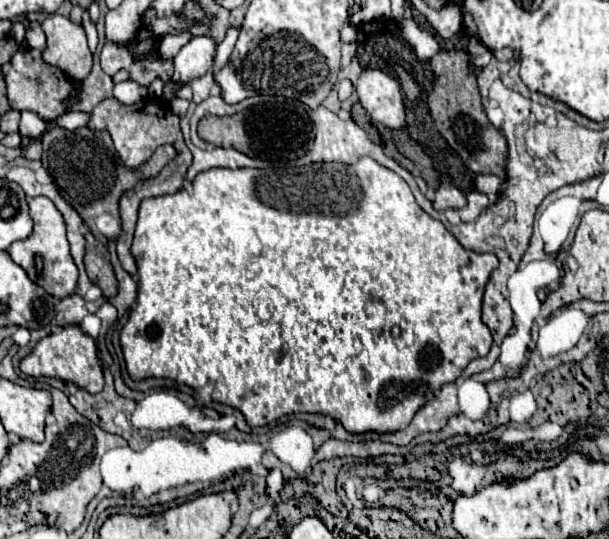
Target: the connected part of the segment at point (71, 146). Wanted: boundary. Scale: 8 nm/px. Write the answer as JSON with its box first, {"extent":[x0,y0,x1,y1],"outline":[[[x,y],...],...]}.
{"extent":[41,128,173,230],"outline":[[[53,128],[41,138],[41,142],[43,142],[43,166],[55,178],[59,194],[79,212],[79,216],[91,230],[95,230],[97,216],[105,212],[117,216],[121,194],[125,190],[131,190],[139,178],[157,176],[159,170],[173,156],[173,150],[169,146],[159,146],[151,156],[151,160],[147,160],[143,166],[135,170],[129,170],[127,166],[121,164],[109,132],[95,132],[89,128],[77,128],[73,132],[65,128]]]}

